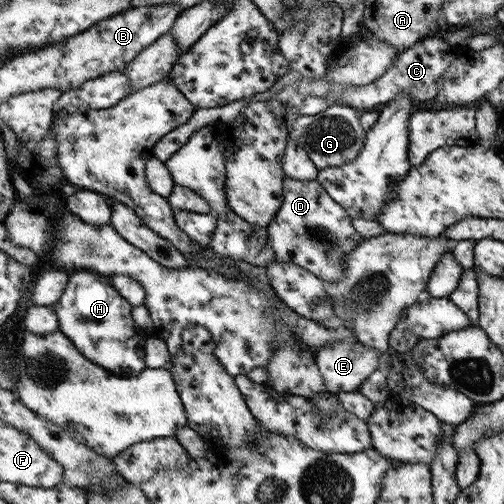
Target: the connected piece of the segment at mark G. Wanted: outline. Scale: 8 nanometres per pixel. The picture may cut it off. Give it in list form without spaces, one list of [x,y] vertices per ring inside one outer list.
[[[328,106],[323,112],[312,116],[298,117],[288,126],[289,140],[307,153],[311,163],[319,169],[339,167],[351,163],[361,151],[364,132],[360,128],[359,113],[347,106]]]

